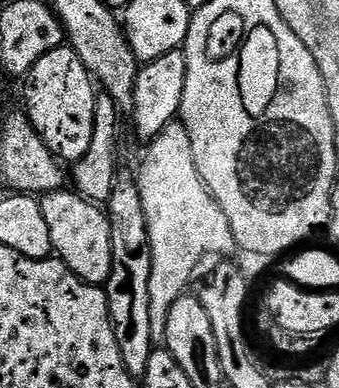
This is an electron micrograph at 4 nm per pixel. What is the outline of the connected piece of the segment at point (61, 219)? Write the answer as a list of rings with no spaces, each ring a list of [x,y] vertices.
[[[63,188],[41,199],[44,220],[52,236],[54,254],[72,271],[81,282],[89,286],[105,287],[112,272],[112,240],[107,215],[93,202],[77,192]]]

